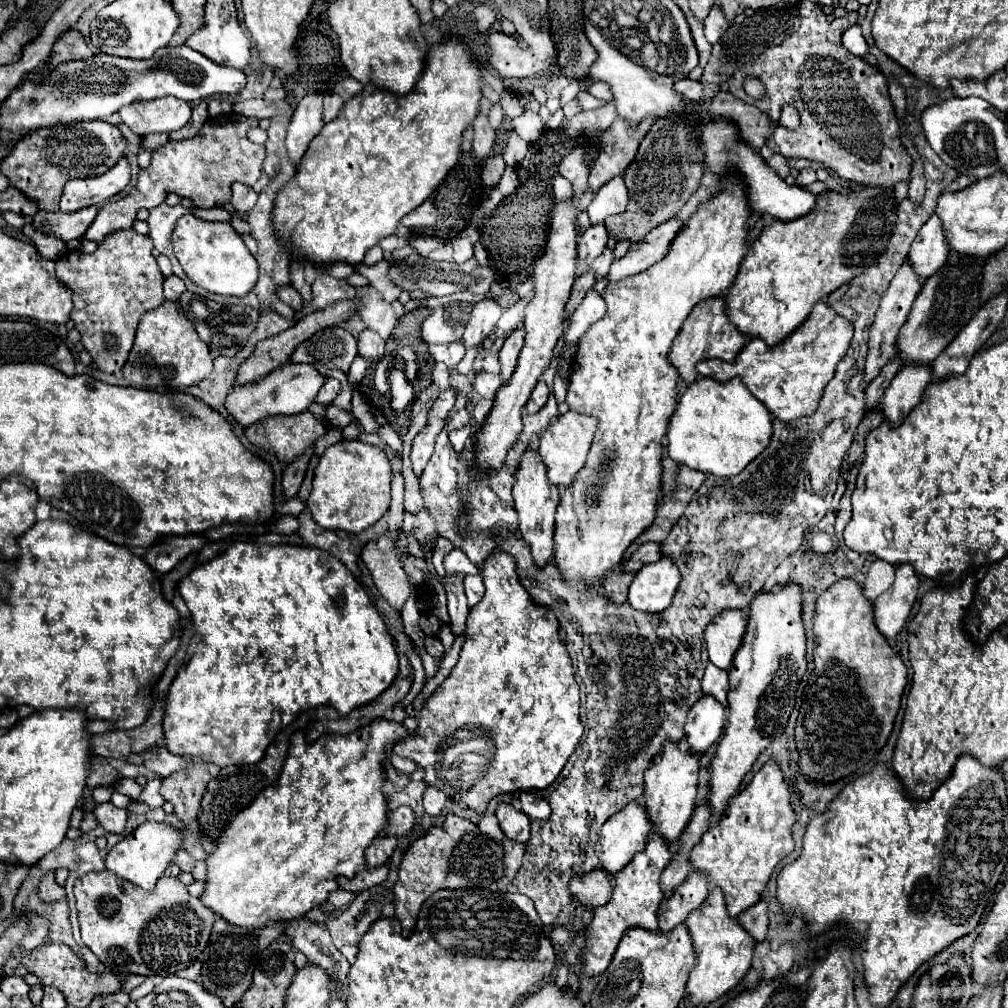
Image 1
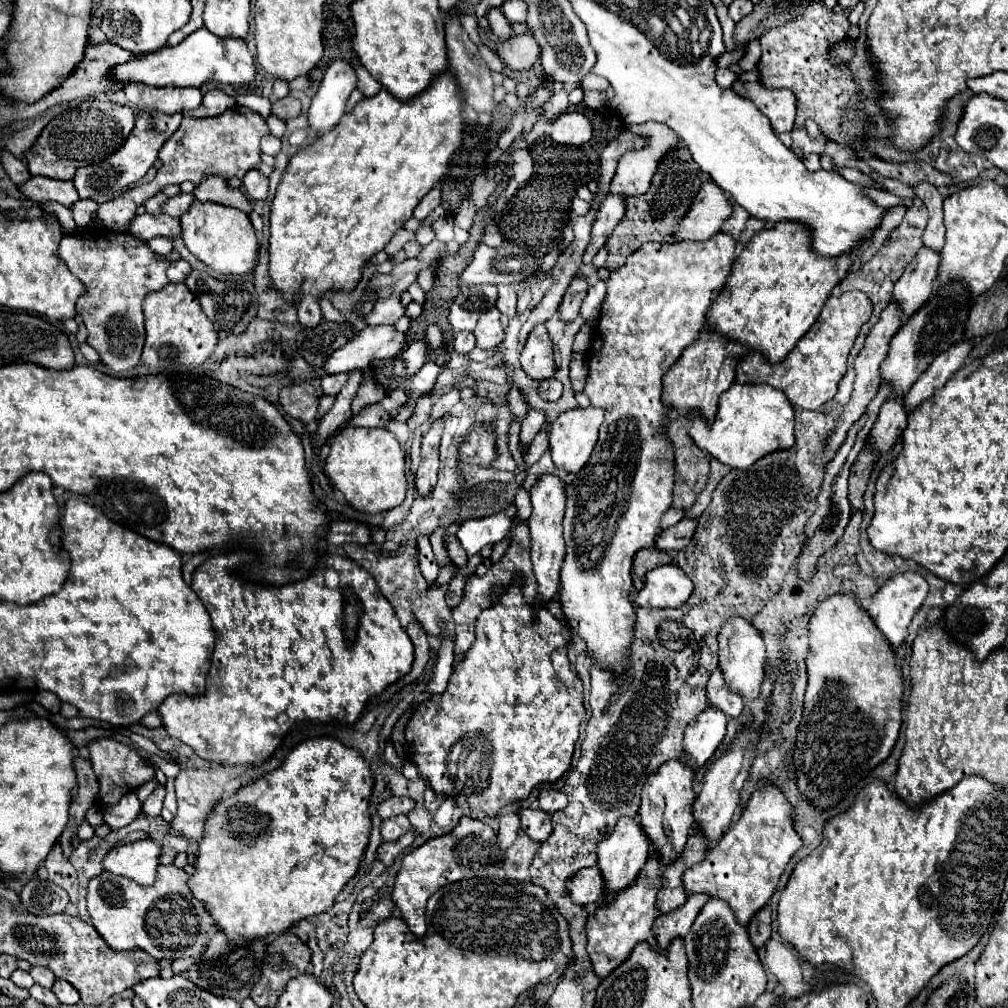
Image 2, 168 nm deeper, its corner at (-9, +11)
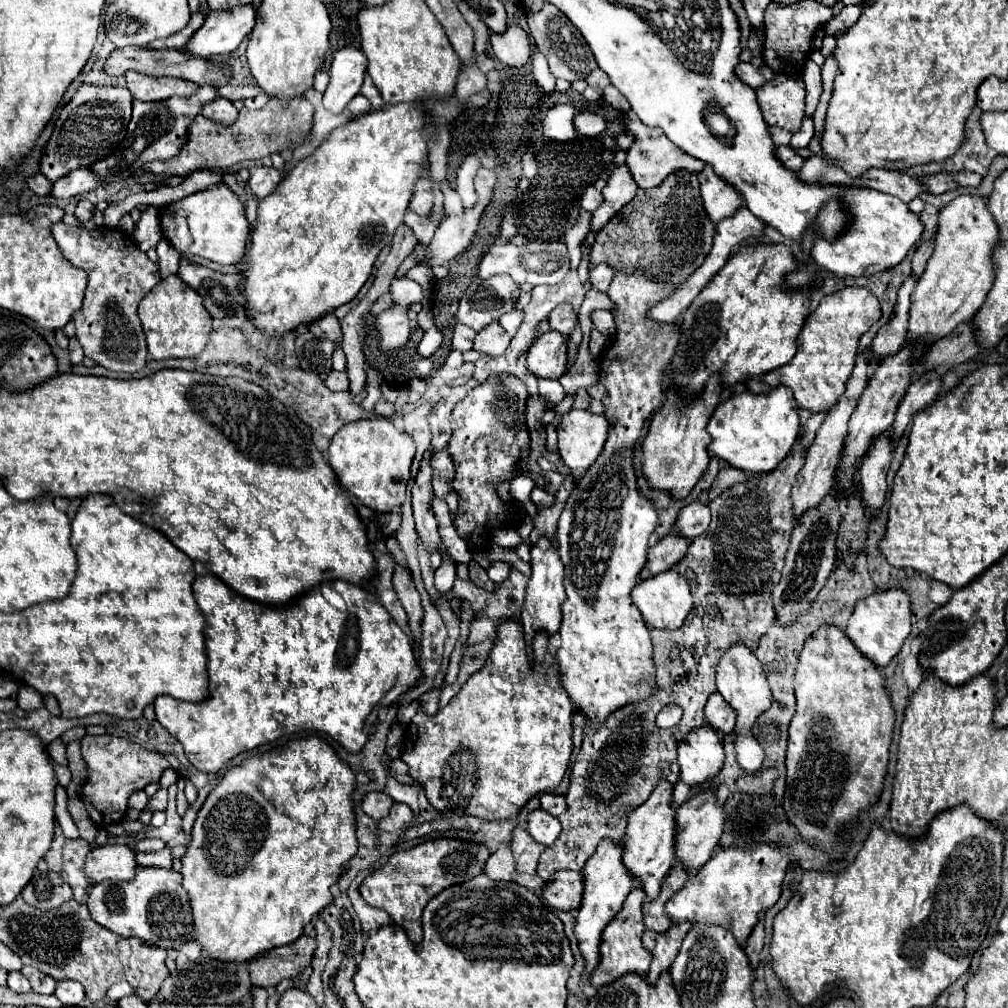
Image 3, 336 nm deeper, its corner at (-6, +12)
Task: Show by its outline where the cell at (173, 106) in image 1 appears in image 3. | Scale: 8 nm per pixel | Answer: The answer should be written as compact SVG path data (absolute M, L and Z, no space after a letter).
M129 71L125 75L127 79L127 89L133 93L133 97L137 101L163 101L175 95L181 97L189 97L193 93L197 93L197 85L191 81L183 81L183 79L159 79L159 77L149 77L149 75L139 75L135 71Z

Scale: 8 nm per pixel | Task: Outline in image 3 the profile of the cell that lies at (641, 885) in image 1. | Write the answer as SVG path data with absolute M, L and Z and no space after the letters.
M635 887L627 895L627 899L623 903L623 909L603 929L601 945L599 945L599 965L595 967L595 971L593 971L591 979L589 979L589 983L593 987L601 987L603 983L611 983L619 975L625 975L627 971L639 971L641 975L647 975L649 963L651 963L651 951L647 951L643 947L643 941L641 941L641 935L645 931L643 913L641 913L643 901L645 901L645 891L641 887Z

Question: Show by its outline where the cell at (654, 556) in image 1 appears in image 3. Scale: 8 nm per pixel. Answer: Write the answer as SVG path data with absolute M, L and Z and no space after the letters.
M695 501L691 505L685 505L679 511L679 517L673 525L673 533L681 535L685 539L695 539L697 535L701 535L709 527L709 521L711 521L709 507Z

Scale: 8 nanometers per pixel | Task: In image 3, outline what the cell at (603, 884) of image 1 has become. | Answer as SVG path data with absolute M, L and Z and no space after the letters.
M557 871L543 889L543 899L563 911L575 911L583 899L583 875L579 871Z

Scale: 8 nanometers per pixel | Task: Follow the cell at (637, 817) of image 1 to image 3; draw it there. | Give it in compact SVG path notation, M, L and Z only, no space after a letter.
M603 839L593 853L593 857L585 863L583 867L583 877L585 877L585 891L583 891L583 901L577 913L577 923L575 923L575 937L579 941L579 949L587 961L587 971L595 969L595 963L599 961L599 939L603 927L609 923L611 917L615 917L621 911L621 905L627 897L627 893L633 889L633 875L627 871L623 863L623 845L613 843L611 839Z

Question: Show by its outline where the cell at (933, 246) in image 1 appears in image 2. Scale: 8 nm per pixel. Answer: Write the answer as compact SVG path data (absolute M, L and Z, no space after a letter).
M920 248L914 260L908 264L906 272L896 282L892 300L900 306L902 322L908 320L914 312L918 312L926 304L926 300L930 300L936 286L938 264L940 264L938 252L930 248Z

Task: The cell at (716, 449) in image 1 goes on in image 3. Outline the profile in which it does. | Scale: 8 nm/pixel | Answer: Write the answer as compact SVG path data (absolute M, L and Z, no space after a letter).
M777 385L769 393L759 393L759 395L743 391L739 395L725 399L715 409L707 425L707 431L713 437L709 451L743 471L751 473L773 471L789 455L793 443L797 441L799 427L801 427L799 407L789 387Z

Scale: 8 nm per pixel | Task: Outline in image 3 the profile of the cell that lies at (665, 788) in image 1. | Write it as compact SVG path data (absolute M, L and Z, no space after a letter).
M661 779L649 799L629 813L627 831L623 837L623 863L627 869L641 879L641 887L647 893L647 899L659 895L661 883L667 877L667 871L675 863L675 809L673 809L673 785L667 779Z

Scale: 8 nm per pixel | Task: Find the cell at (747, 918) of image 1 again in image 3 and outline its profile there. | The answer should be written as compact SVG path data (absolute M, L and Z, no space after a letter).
M759 921L753 929L753 933L749 935L747 939L747 945L745 945L745 953L751 961L753 967L757 967L759 959L761 959L761 951L763 951L763 939L765 939L765 929L763 929L763 921Z

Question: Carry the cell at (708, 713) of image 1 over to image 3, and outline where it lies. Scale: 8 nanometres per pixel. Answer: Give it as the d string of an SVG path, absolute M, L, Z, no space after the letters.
M709 725L695 727L681 743L679 743L679 767L681 779L687 785L699 785L709 781L723 767L723 743L721 735L713 731Z

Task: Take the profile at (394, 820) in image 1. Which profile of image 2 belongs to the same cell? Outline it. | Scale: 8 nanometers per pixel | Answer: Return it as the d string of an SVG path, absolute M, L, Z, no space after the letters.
M388 796L386 800L382 800L378 804L378 816L382 820L398 816L398 814L408 814L414 808L414 800L406 798L406 796Z

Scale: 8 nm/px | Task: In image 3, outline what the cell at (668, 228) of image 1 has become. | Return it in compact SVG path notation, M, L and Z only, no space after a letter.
M707 165L699 173L699 183L701 183L703 207L707 211L709 221L715 225L721 219L731 217L743 205L743 199L739 199L739 195L735 195L735 191L727 187L727 183L719 183L719 179L715 179L715 173Z

